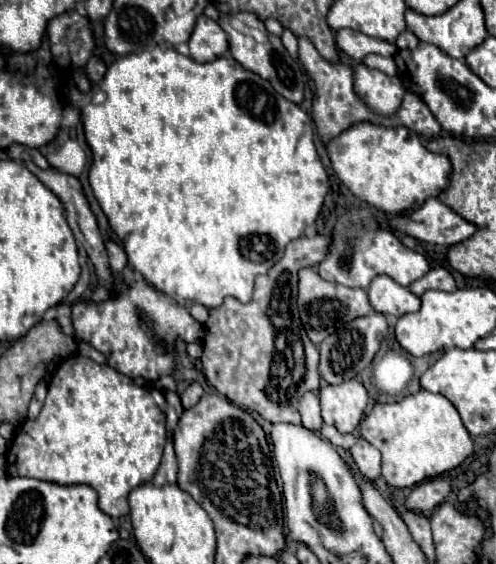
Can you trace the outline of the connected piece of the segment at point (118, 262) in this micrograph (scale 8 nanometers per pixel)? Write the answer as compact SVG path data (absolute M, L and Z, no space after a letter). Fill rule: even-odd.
M115 241L107 243L107 255L109 255L109 267L113 273L119 273L127 265L127 255L125 255L123 247L117 245Z

